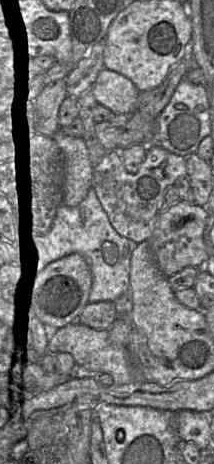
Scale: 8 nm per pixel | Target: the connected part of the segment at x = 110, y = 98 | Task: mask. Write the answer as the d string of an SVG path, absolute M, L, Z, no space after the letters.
M104 68L91 88L96 102L113 113L132 115L137 111L140 91L124 75Z

